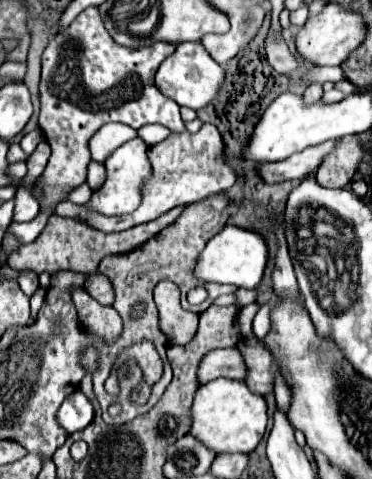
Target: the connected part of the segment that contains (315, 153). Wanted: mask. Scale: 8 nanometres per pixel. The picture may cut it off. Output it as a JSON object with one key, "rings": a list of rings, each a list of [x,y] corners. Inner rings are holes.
{"rings":[[[325,141],[321,145],[307,147],[305,151],[295,153],[287,157],[285,161],[263,163],[259,167],[259,173],[267,183],[277,183],[287,179],[305,179],[309,173],[317,173],[321,161],[331,153],[333,147],[335,147],[335,141]]]}

